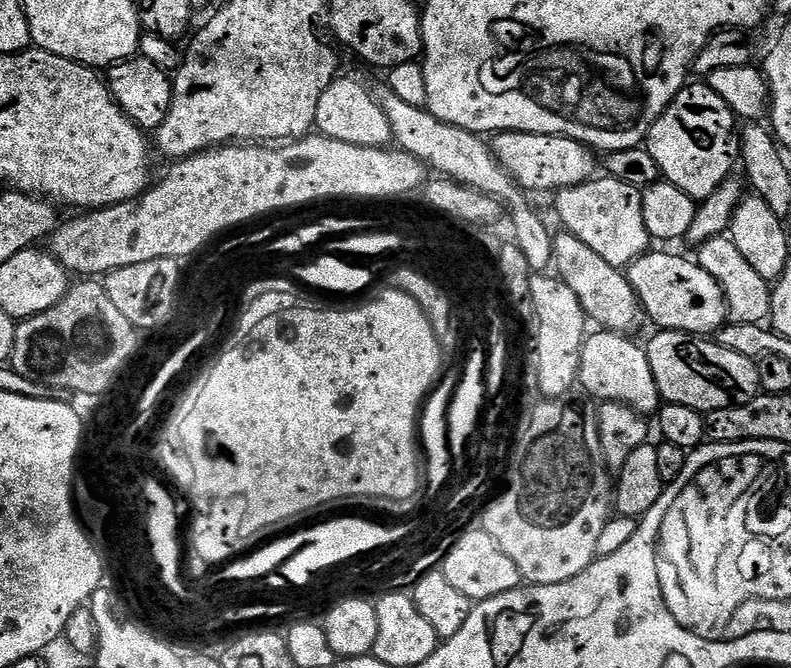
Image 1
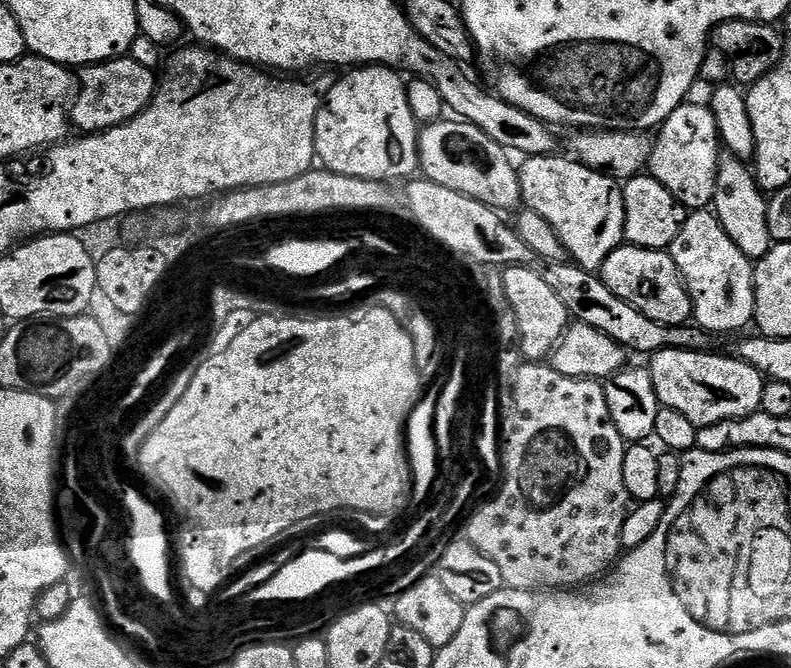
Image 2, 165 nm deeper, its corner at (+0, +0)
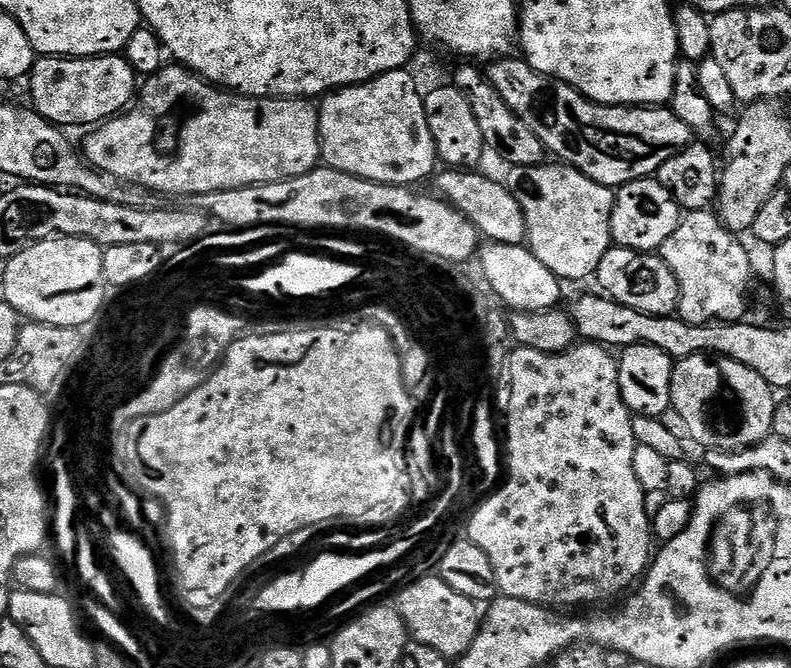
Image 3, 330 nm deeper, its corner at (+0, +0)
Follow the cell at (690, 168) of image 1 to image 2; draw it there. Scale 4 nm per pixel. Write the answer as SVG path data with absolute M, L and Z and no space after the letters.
M685 102L665 118L654 136L647 171L688 210L704 210L716 193L722 143L715 114L707 103Z

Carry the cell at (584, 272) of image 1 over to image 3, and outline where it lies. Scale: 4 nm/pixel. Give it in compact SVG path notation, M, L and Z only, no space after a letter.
M443 170L437 171L435 195L445 200L450 207L457 208L476 229L485 241L494 244L524 244L528 238L528 227L518 198L508 189L507 183L491 180L480 170Z

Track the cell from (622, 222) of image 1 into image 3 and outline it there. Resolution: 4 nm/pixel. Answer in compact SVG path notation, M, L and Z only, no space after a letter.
M543 162L536 167L519 168L509 167L506 183L508 189L518 198L518 206L522 206L526 226L528 227L527 247L561 281L584 280L595 277L598 266L608 249L613 247L611 236L611 216L615 208L617 193L605 184L594 182L586 174L582 174L577 168L569 168L563 162Z

